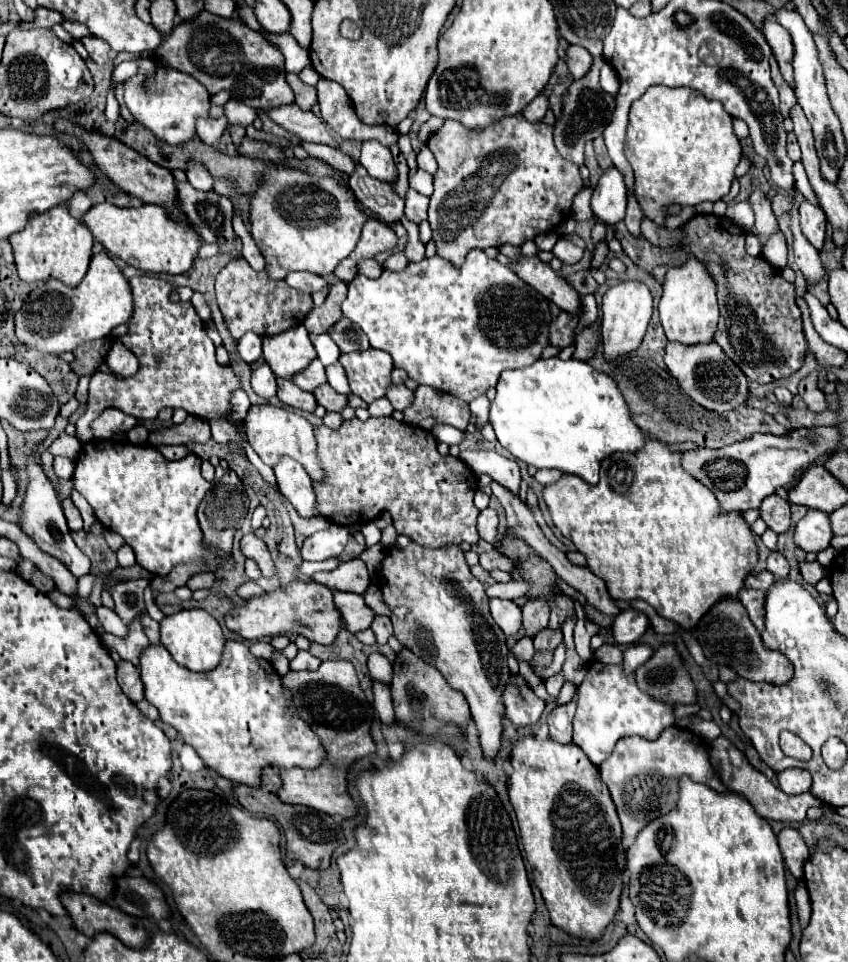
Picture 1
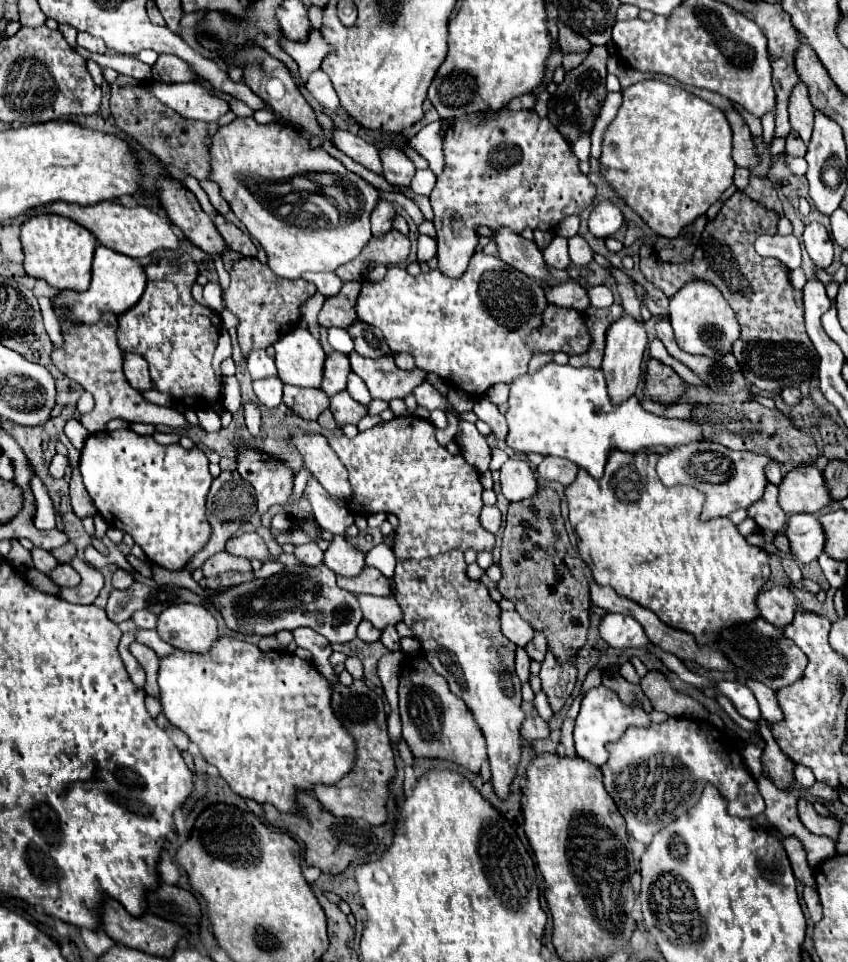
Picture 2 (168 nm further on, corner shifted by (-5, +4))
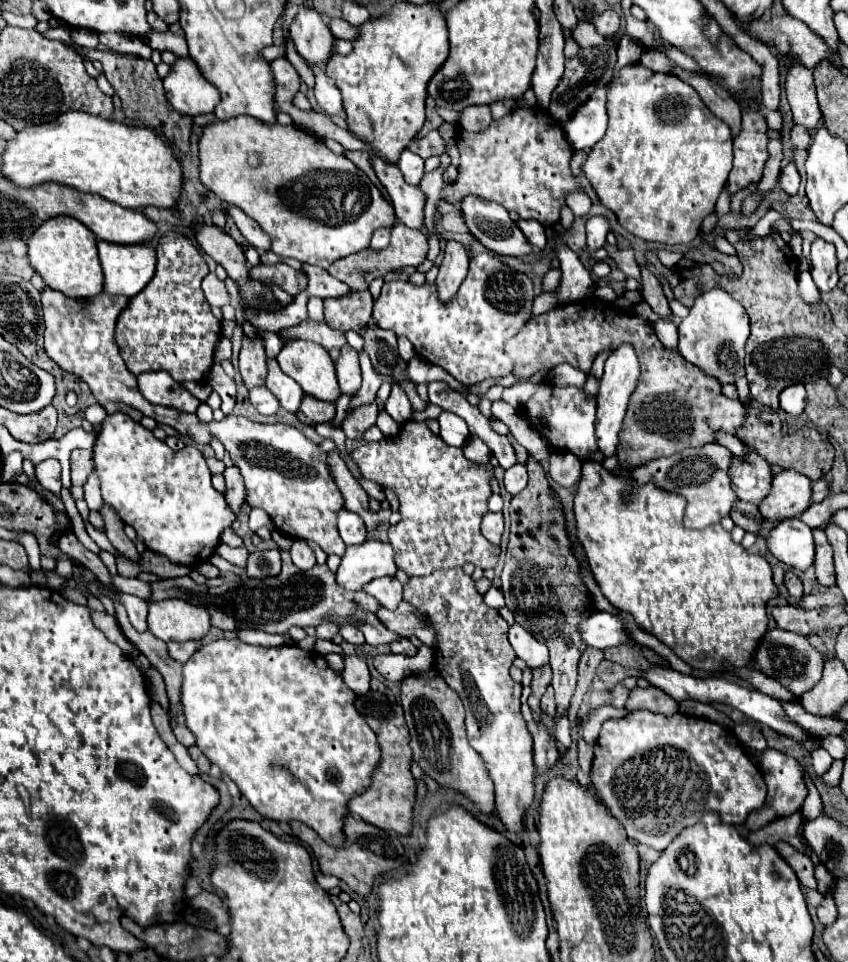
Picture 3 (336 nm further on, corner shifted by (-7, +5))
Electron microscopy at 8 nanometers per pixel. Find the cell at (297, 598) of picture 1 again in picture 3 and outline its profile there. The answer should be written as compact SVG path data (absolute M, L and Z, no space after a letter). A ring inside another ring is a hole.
M281 552L283 556L283 568L281 574L269 576L269 578L247 578L241 582L227 582L217 588L207 588L205 584L195 584L189 576L181 578L167 578L167 580L157 580L149 582L151 594L147 602L161 602L169 598L179 598L185 600L193 606L205 608L211 616L211 624L221 628L221 630L243 630L243 628L259 628L265 632L277 632L285 634L289 626L299 626L307 628L313 626L317 628L323 624L327 618L345 618L343 624L339 624L339 634L343 640L351 644L361 644L361 632L359 628L353 626L349 620L357 610L367 610L367 612L377 612L377 600L363 590L351 592L335 582L335 574L327 568L327 564L317 564L313 570L297 570L293 566L291 556L287 552Z

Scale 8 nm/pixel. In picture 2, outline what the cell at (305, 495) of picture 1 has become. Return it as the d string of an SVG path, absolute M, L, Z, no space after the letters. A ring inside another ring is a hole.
M315 477L309 479L305 487L305 495L313 507L315 521L323 529L331 531L333 535L345 535L347 527L353 525L355 515L349 509L349 505L339 503L339 499L335 499L333 495L327 495L327 491L323 491L321 483Z

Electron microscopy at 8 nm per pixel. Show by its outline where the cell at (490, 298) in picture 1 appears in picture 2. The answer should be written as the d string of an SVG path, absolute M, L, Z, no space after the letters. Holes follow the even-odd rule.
M481 251L471 257L465 275L459 279L449 279L441 275L439 269L411 277L401 267L389 267L381 283L363 281L363 289L357 301L359 321L379 327L395 353L411 353L419 369L435 373L449 385L467 393L487 391L495 383L511 383L515 377L527 371L527 363L533 353L527 351L525 337L533 331L533 327L539 327L545 307L547 299L543 287L535 279L529 279L521 271L511 269L499 257L491 257Z

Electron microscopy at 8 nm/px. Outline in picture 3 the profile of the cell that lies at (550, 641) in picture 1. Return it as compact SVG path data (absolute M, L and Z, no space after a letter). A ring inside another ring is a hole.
M551 684L547 686L545 694L541 696L541 710L543 710L545 714L549 714L549 716L553 716L553 714L557 712L557 702L555 702L555 694L553 694Z

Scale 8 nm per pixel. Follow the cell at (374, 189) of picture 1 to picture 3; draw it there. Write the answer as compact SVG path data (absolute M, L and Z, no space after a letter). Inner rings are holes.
M377 228L371 240L371 248L373 250L383 250L389 246L389 238L391 238L391 228Z

